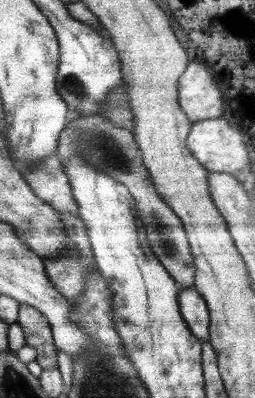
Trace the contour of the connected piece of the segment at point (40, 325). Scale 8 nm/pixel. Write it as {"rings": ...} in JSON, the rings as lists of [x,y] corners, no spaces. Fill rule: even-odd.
{"rings":[[[20,304],[17,324],[23,329],[25,345],[30,345],[37,351],[35,361],[43,369],[57,368],[57,347],[48,320],[35,307]]]}

